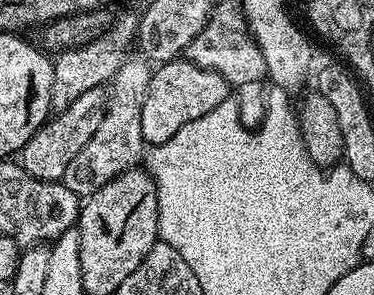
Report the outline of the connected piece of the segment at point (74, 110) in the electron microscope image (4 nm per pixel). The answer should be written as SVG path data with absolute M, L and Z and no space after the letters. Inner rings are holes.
M101 88L87 90L80 98L75 98L67 110L56 113L42 124L41 129L23 145L19 153L21 167L40 180L64 181L67 166L71 166L71 158L91 142L95 130L99 130L99 122L105 113L107 100ZM102 95L102 96L101 96Z

